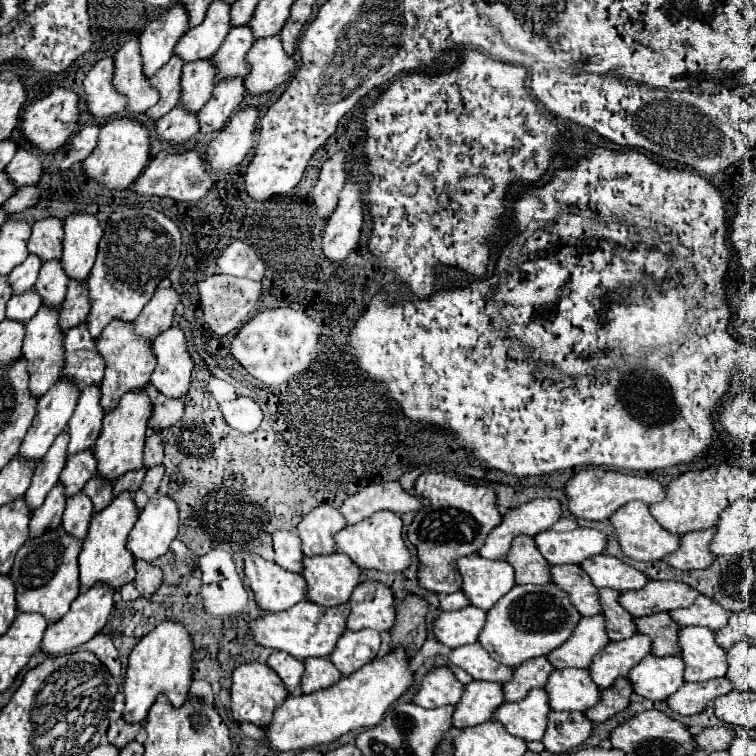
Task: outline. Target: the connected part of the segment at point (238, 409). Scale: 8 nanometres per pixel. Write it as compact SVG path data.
M239 397L237 401L229 401L229 403L221 403L221 409L225 411L227 419L231 419L231 425L239 425L239 427L247 427L247 429L257 429L257 425L263 421L263 413L257 407L255 401Z

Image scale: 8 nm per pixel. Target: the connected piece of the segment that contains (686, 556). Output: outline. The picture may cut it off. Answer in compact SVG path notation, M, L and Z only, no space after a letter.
M715 529L691 531L681 537L681 545L675 553L667 557L667 563L681 571L691 569L707 569L713 563L713 555L709 553L709 541L713 541Z

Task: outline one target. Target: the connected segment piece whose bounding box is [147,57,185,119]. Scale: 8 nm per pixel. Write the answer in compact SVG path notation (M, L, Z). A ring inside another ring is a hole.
M171 57L165 67L161 67L153 77L151 83L161 91L161 99L155 107L147 109L147 115L151 119L159 119L165 113L169 113L173 107L181 101L181 69L183 69L181 57Z

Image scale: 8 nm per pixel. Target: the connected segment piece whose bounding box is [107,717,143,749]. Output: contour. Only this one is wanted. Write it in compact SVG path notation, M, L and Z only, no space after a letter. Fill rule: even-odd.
M119 717L115 723L111 723L111 727L107 731L107 741L111 741L115 747L121 749L121 747L125 747L127 743L131 743L137 737L141 727L143 727L143 721L137 723L137 725L127 725L123 721L123 717Z

